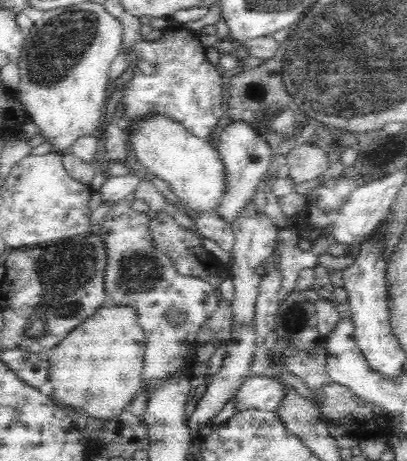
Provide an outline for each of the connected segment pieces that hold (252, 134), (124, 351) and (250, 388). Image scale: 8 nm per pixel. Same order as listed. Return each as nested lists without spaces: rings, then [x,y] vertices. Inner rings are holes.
[[[235,120],[220,132],[217,151],[220,153],[220,159],[228,173],[228,192],[222,200],[218,216],[224,222],[231,224],[231,220],[237,215],[237,212],[244,208],[247,201],[251,201],[256,193],[258,182],[273,158],[272,149],[270,143],[250,123],[244,120]]]
[[[102,304],[49,351],[54,398],[62,407],[82,410],[93,418],[116,418],[141,388],[146,350],[139,311],[128,304]]]
[[[274,376],[250,378],[236,392],[238,410],[266,410],[278,414],[286,401],[288,387]]]

